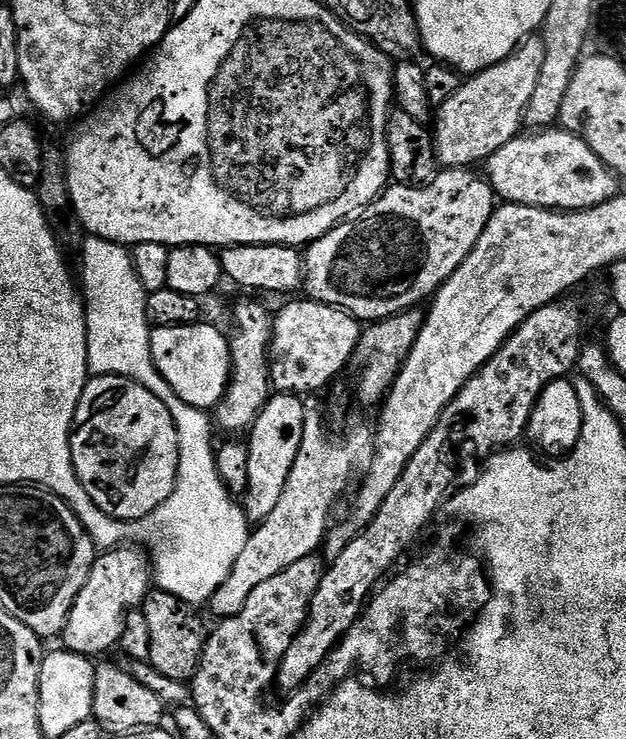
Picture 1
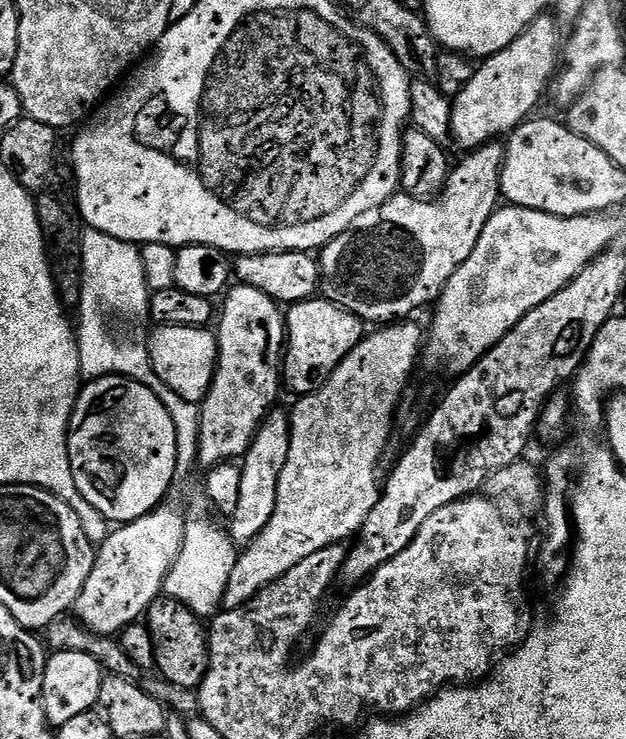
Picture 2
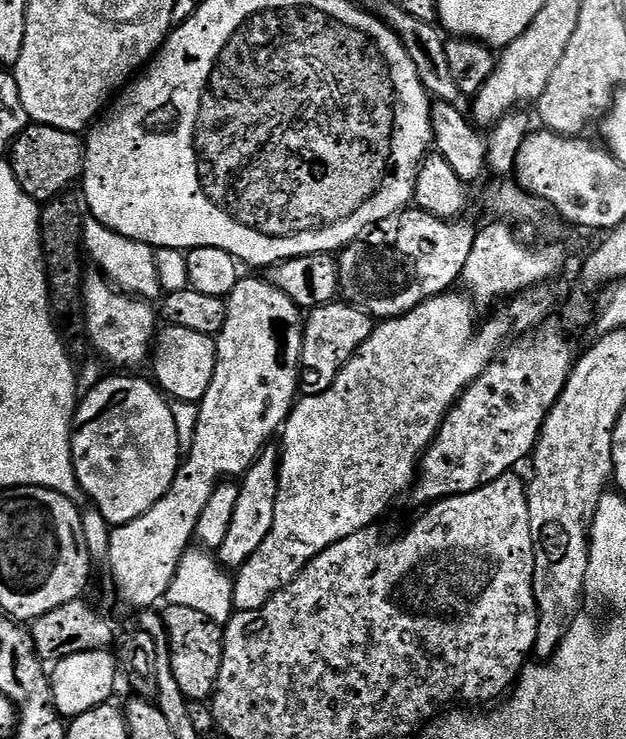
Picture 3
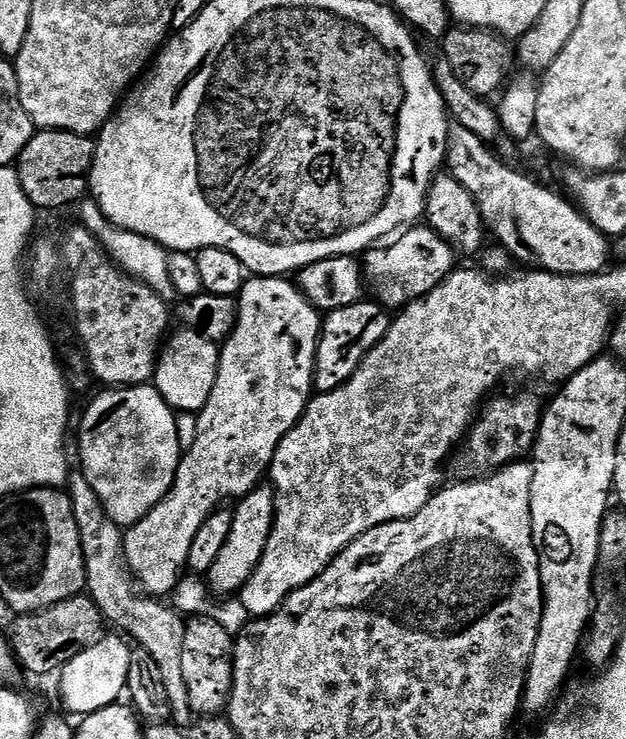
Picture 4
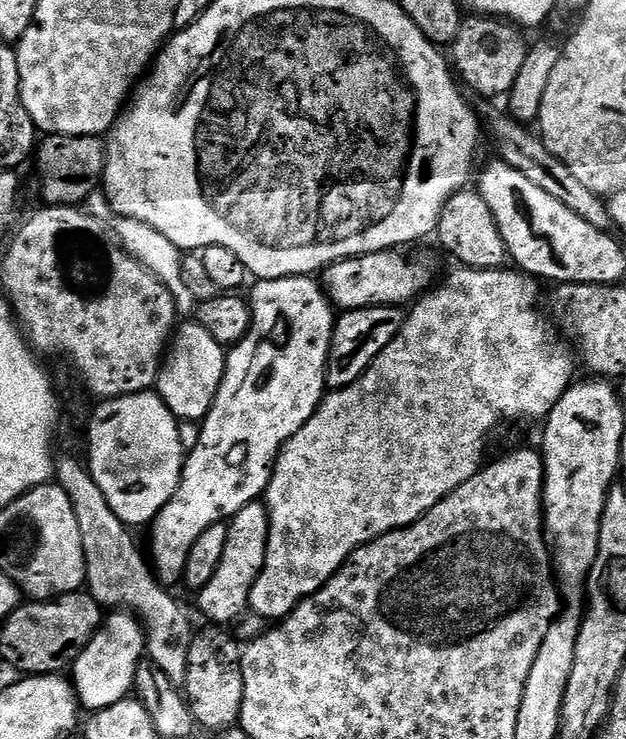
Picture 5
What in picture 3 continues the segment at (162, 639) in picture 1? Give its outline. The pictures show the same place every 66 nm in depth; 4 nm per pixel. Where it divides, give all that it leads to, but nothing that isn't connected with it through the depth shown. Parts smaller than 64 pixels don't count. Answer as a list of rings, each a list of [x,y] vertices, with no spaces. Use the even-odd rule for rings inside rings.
[[[168,604],[162,612],[166,647],[170,654],[170,666],[174,670],[174,682],[182,689],[188,701],[207,701],[218,682],[218,670],[222,670],[222,650],[224,649],[223,627],[202,610],[190,610],[190,606]]]

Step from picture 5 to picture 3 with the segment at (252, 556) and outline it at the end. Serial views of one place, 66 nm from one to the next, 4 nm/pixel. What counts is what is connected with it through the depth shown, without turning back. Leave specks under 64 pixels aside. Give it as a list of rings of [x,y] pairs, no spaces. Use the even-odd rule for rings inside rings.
[[[265,448],[239,481],[238,506],[234,509],[234,519],[230,522],[230,534],[226,534],[226,542],[222,542],[218,549],[219,563],[225,569],[239,570],[243,567],[254,554],[254,550],[258,550],[258,546],[266,542],[266,534],[270,534],[274,526],[274,506],[280,485],[280,456],[274,448]]]

